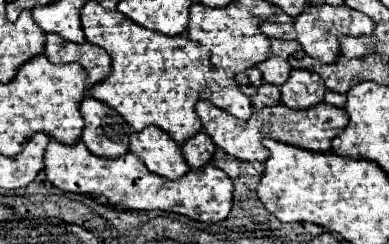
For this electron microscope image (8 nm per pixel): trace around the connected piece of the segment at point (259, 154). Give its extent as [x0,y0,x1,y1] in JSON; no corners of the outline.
[195,100,347,162]

